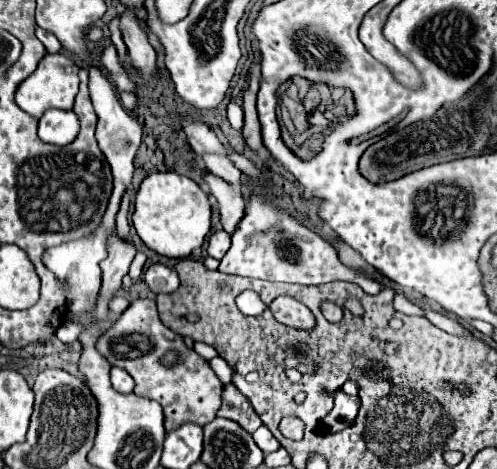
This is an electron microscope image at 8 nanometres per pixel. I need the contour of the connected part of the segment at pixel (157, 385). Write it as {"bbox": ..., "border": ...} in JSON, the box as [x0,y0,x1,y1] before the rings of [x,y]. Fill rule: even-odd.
{"bbox":[96,299,224,431],"border":[[[134,299],[118,321],[98,337],[96,349],[110,365],[124,367],[130,373],[130,377],[136,381],[136,395],[154,399],[162,405],[166,431],[178,429],[184,423],[206,425],[216,417],[224,389],[222,381],[216,377],[206,359],[202,359],[194,349],[186,347],[178,333],[162,325],[152,299]],[[168,351],[178,351],[176,365],[166,367],[162,363],[162,357]]]}

